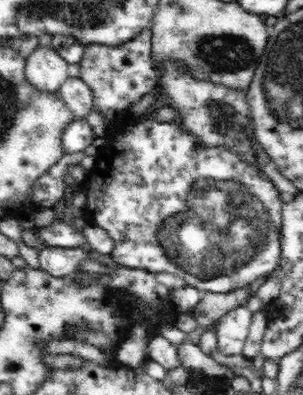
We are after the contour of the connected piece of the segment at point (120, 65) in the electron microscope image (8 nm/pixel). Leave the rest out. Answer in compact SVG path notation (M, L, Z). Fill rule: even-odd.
M149 29L143 30L137 38L123 44L123 46L103 46L102 44L91 44L84 47L84 53L79 62L81 81L88 86L92 92L92 112L98 112L108 126L108 134L105 134L105 144L97 150L99 156L105 158L97 158L95 160L95 170L101 174L87 174L85 182L74 189L67 189L64 202L70 202L70 198L77 192L82 192L84 196L83 204L80 206L81 212L86 220L96 226L102 228L106 235L112 240L111 260L115 264L126 266L127 268L140 268L152 273L169 272L175 274L180 279L181 284L187 286L195 286L201 292L209 291L216 293L226 293L234 288L239 288L249 284L257 284L273 274L274 270L281 262L281 241L279 240L281 228L283 226L283 204L286 201L286 196L273 184L273 180L260 170L259 166L243 159L241 153L237 153L231 145L209 145L199 136L187 131L187 127L181 121L159 122L153 118L152 108L142 116L136 117L131 110L133 104L139 104L141 98L149 98L152 101L158 97L159 93L159 78L150 59L151 52L151 33Z

